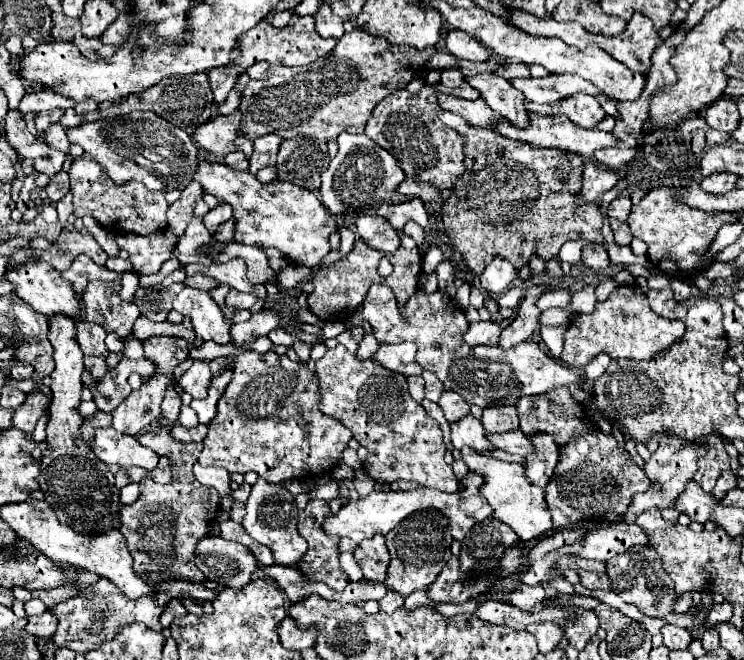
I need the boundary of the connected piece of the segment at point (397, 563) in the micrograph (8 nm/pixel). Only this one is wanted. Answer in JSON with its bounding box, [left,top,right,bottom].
[384,512,452,596]

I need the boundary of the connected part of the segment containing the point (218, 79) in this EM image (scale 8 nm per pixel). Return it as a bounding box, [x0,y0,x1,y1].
[208,14,336,104]

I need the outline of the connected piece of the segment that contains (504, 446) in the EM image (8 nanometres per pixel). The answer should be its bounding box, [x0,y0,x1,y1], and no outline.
[486,430,532,456]

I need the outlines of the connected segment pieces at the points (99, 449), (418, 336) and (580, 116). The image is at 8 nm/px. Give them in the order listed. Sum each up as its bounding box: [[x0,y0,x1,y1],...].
[[90,428,158,470],[352,284,584,408],[524,94,606,128]]

